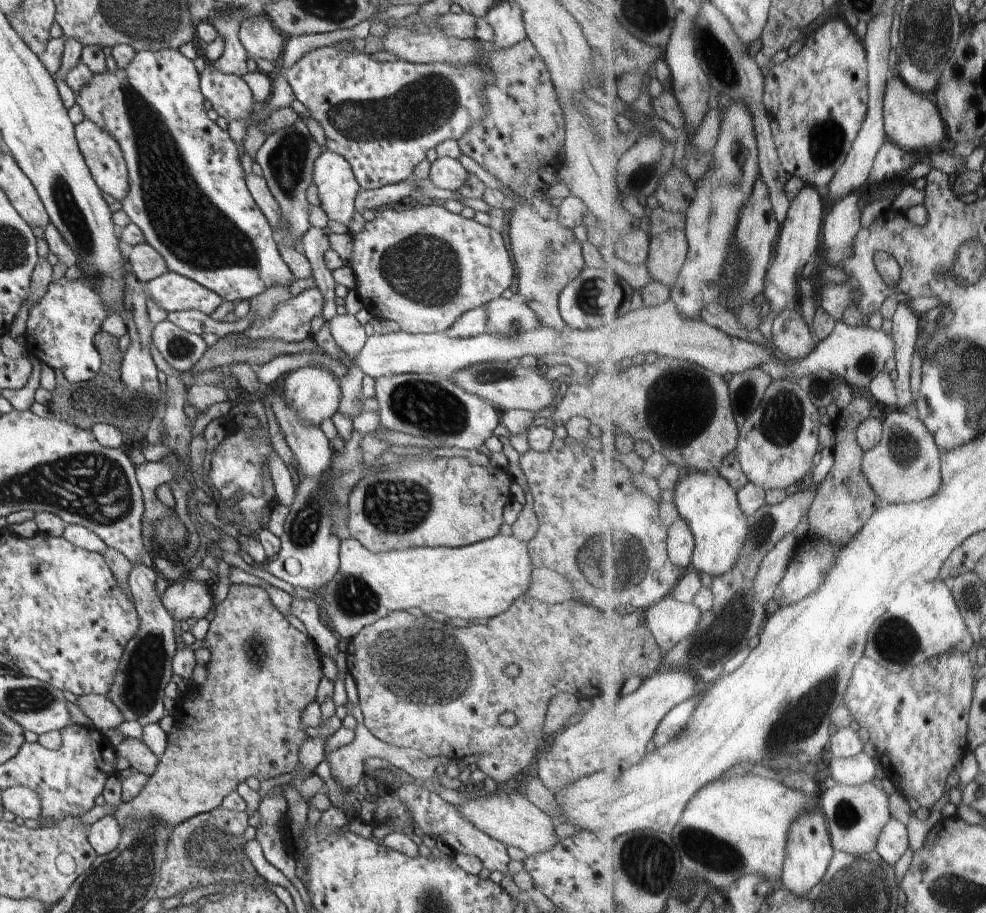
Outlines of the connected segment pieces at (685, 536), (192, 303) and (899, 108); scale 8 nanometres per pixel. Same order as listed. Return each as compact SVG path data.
M684 517L670 524L669 557L674 564L688 571L693 569L696 547L696 535Z
M166 271L148 281L148 294L152 302L166 312L199 310L212 314L224 301L209 288L174 271Z
M899 73L888 83L885 113L890 140L906 148L908 152L930 153L938 149L946 134L949 134L949 126L933 96L912 88Z

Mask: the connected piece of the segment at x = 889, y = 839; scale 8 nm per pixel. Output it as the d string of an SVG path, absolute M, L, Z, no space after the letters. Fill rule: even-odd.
M894 817L886 826L879 842L880 854L894 866L910 850L910 828L905 822Z

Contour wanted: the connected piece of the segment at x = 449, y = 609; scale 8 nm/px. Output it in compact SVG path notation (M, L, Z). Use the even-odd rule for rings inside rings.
M496 533L492 538L463 547L428 547L415 546L392 549L388 552L370 552L359 540L348 538L339 544L339 567L335 575L316 595L322 599L321 608L328 617L330 629L338 637L353 639L364 627L384 618L394 611L406 611L420 608L422 612L440 612L447 618L492 619L506 612L506 608L521 594L527 592L533 562L527 543Z

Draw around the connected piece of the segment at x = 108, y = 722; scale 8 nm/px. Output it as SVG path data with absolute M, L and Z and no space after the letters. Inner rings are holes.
M94 693L80 695L77 696L75 704L101 732L117 728L125 721L118 707L106 695Z

